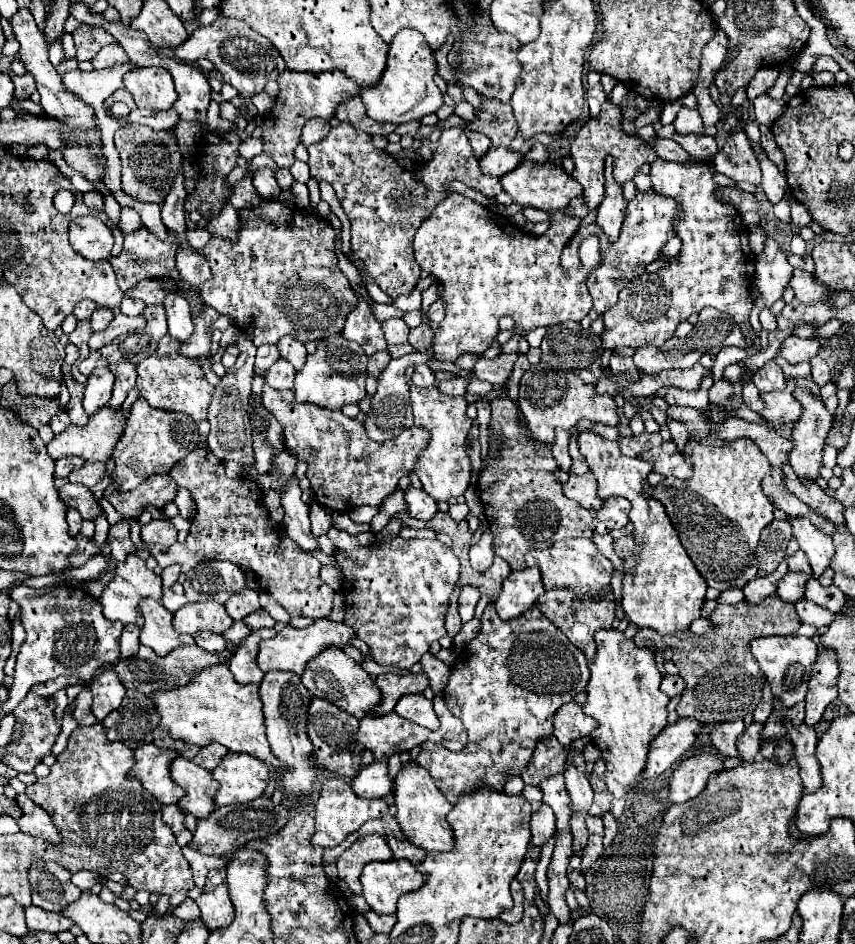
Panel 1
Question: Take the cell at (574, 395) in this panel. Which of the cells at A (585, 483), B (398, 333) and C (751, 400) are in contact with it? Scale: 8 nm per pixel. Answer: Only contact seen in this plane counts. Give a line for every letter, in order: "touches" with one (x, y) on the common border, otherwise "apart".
A: apart
B: apart
C: apart

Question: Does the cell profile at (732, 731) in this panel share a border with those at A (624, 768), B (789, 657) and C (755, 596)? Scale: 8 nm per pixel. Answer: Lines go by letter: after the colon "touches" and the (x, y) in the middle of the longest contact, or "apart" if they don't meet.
A: apart
B: apart
C: apart

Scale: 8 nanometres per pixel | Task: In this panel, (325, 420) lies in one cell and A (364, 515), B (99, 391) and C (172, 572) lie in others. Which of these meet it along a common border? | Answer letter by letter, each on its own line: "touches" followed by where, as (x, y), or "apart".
A: touches (361, 506)
B: apart
C: apart

